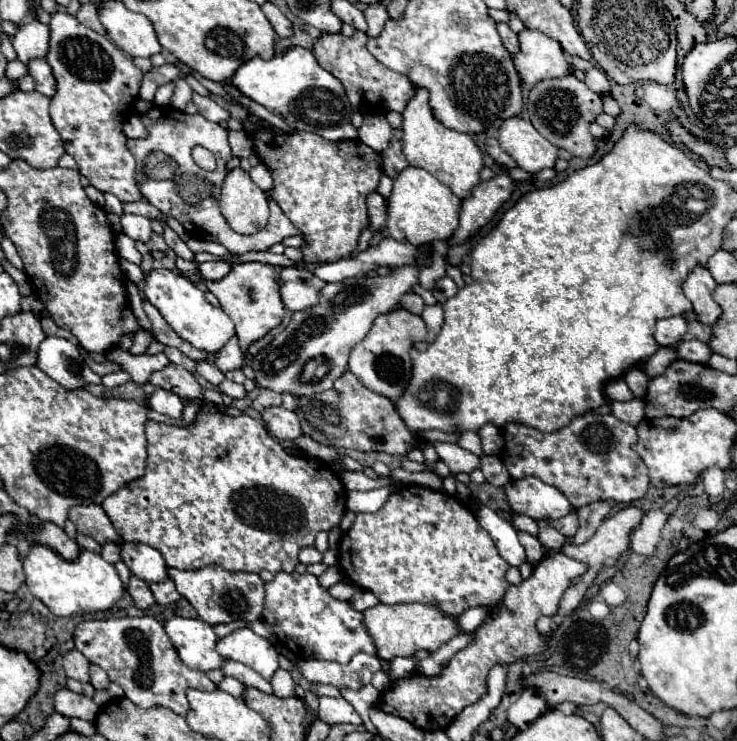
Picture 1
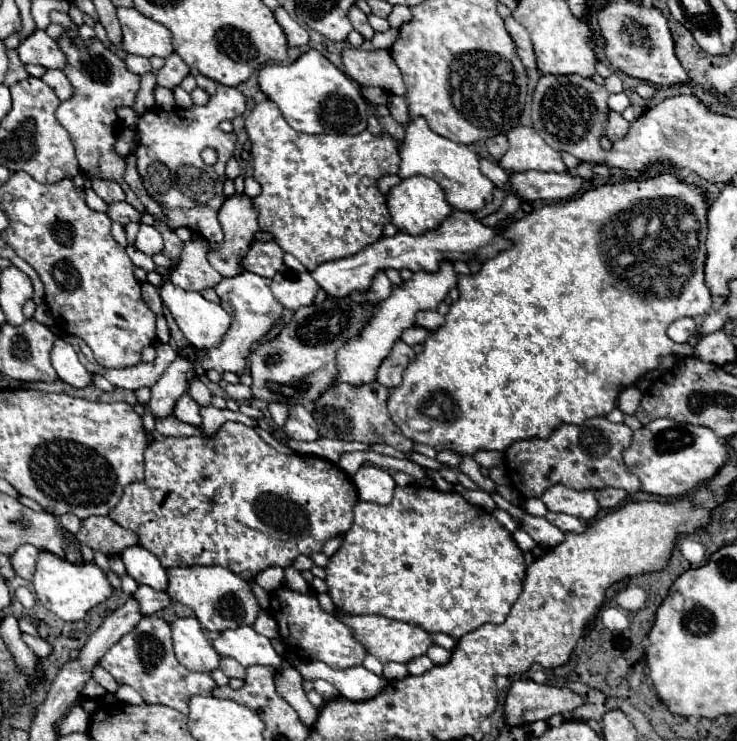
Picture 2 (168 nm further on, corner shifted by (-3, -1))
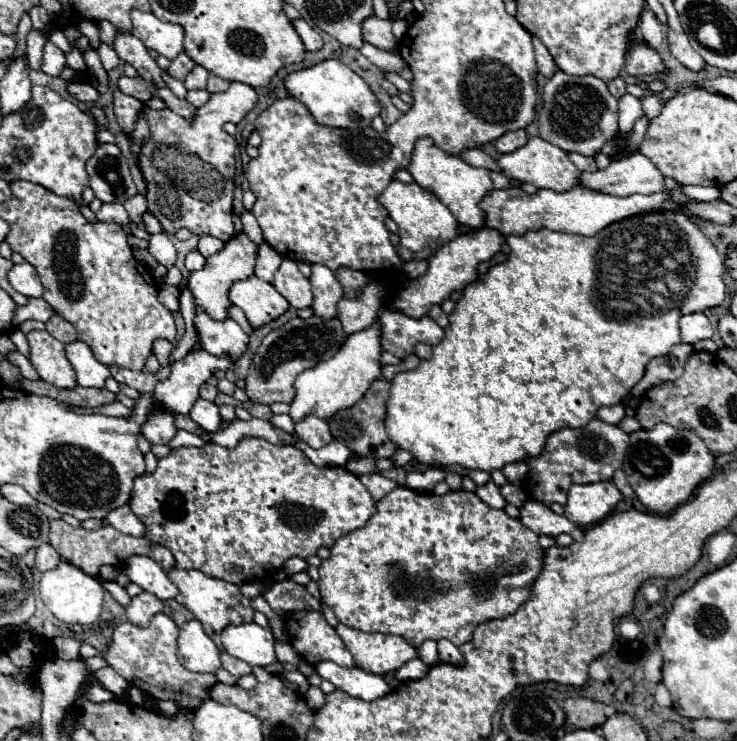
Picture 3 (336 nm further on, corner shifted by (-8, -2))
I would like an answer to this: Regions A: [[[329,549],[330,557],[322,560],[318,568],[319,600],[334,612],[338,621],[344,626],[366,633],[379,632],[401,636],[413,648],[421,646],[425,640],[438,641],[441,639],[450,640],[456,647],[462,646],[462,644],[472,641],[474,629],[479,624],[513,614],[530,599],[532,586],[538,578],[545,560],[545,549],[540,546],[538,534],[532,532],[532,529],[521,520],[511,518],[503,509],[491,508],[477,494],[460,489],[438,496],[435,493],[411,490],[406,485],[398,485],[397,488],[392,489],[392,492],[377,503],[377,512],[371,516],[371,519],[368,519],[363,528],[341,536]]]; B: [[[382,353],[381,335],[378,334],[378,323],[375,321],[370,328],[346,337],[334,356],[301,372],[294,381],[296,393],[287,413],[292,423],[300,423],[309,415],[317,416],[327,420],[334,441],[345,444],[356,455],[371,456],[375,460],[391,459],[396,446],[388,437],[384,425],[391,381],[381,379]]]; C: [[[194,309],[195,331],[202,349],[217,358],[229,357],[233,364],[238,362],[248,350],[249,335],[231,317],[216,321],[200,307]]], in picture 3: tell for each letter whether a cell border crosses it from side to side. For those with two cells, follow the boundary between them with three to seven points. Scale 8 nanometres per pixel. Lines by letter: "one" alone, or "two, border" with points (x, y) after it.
A: one
B: two, border (380, 379), (377, 378), (358, 401), (349, 407), (339, 409), (327, 421)
C: one

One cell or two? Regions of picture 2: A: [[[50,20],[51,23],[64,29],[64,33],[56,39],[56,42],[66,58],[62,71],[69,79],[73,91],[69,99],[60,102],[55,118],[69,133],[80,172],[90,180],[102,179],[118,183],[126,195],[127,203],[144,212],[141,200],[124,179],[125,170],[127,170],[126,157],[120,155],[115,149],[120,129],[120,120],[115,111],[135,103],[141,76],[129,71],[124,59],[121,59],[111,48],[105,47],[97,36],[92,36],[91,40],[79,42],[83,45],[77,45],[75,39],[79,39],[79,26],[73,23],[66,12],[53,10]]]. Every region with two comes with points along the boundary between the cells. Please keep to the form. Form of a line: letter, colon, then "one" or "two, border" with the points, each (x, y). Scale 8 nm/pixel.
A: one

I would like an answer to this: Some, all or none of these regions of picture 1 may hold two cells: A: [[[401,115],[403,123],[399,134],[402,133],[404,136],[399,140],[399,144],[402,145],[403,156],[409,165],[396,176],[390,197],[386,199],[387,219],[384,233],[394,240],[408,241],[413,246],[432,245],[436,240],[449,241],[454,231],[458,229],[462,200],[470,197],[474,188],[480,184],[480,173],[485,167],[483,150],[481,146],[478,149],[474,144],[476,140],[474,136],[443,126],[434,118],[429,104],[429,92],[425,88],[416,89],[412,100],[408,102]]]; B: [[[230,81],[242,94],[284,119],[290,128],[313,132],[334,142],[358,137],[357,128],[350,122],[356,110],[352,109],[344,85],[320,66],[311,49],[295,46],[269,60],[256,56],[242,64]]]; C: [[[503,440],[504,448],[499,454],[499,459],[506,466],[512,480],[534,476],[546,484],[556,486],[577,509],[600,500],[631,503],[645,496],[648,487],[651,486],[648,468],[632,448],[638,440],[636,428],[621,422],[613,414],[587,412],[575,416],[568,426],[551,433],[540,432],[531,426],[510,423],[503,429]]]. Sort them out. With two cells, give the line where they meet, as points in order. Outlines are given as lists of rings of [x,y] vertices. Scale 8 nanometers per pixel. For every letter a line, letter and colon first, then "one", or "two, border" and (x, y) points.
A: two, border (409, 165), (411, 164), (429, 171), (462, 199)
B: one
C: one

